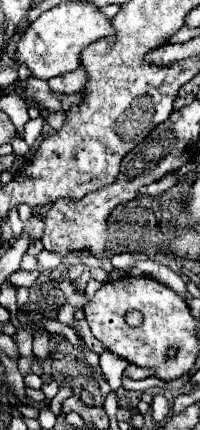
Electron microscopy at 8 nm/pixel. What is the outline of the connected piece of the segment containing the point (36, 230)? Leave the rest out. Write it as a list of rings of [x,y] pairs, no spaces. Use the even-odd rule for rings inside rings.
[[[32,214],[32,218],[26,222],[26,230],[30,230],[30,236],[34,240],[40,240],[44,232],[44,218],[40,214]]]

